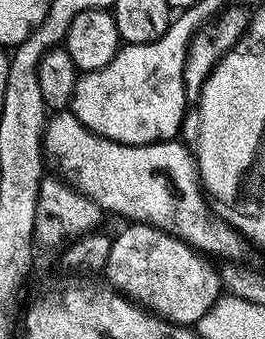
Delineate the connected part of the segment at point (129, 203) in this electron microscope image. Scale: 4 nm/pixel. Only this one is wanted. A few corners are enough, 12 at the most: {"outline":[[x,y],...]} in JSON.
{"outline":[[72,109],[43,154],[102,211],[221,260],[242,239],[181,140],[98,138]]}

